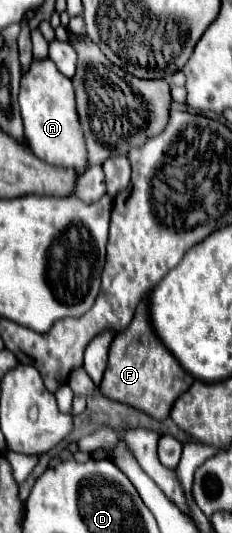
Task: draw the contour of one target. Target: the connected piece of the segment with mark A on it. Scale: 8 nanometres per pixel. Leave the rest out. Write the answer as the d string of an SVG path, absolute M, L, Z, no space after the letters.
M34 61L30 71L22 77L22 93L20 93L20 113L24 121L24 133L30 149L38 159L72 169L76 175L84 175L88 169L88 153L84 143L84 133L78 121L76 111L76 95L72 83L56 69L56 65L46 61Z

